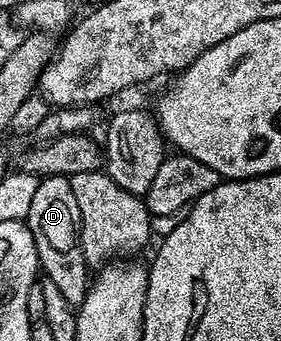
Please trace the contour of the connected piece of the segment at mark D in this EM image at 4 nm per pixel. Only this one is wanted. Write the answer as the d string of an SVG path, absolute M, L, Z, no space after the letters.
M44 177L33 195L25 222L37 247L42 276L52 281L70 305L79 306L87 294L89 266L79 242L79 212L70 177Z

